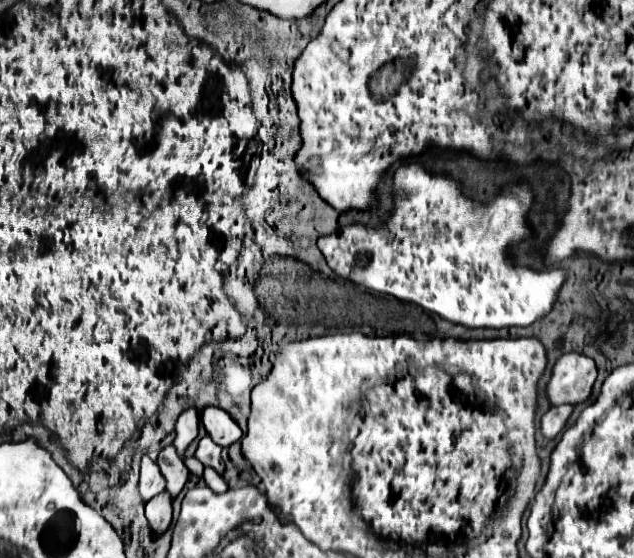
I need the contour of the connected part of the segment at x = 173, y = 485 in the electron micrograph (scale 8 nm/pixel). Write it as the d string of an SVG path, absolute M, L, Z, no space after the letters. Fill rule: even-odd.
M167 445L159 453L157 463L161 467L163 477L167 479L167 491L171 493L171 497L177 497L189 479L189 469L185 467L183 457L177 453L177 449L173 445Z

